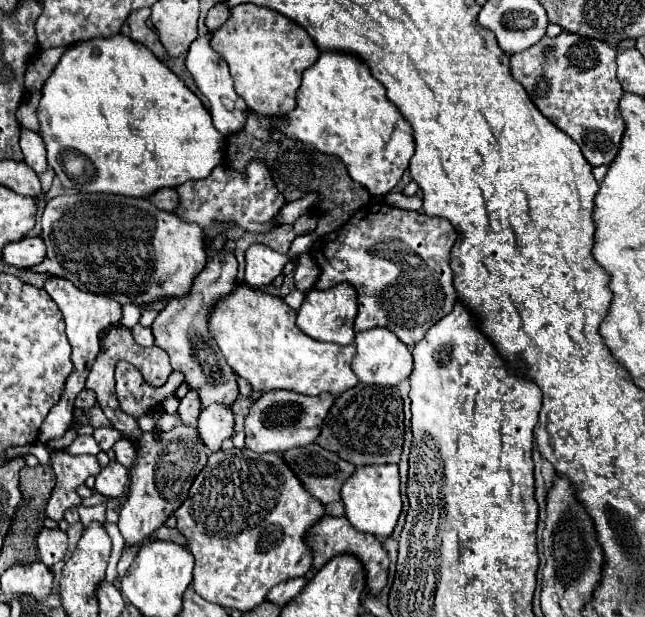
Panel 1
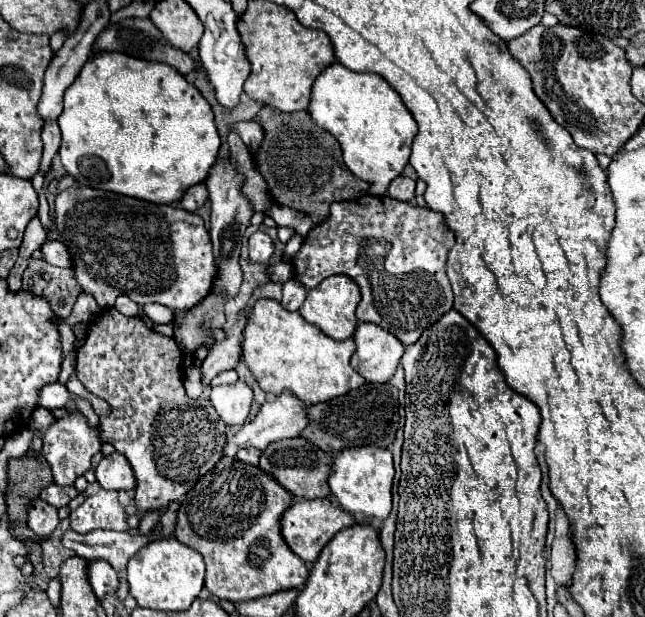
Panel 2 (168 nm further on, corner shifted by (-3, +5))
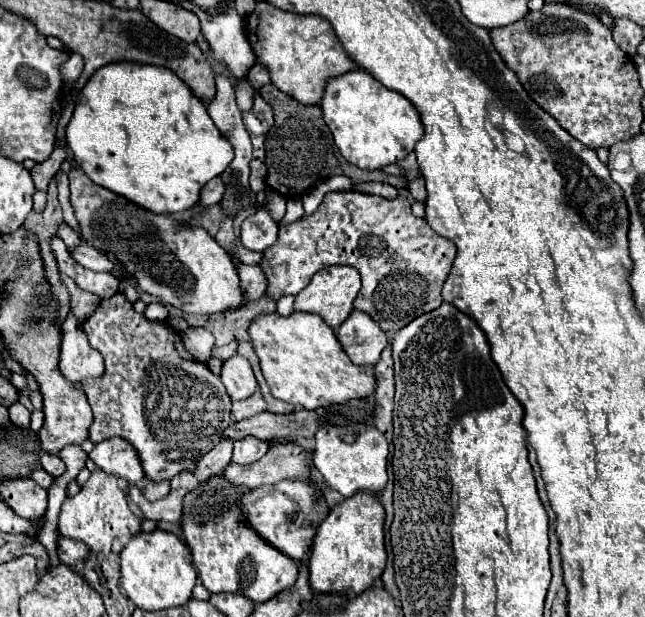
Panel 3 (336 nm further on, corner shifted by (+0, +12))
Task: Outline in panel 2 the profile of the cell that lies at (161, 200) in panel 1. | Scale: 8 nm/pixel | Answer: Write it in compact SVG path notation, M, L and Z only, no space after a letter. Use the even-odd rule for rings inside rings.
M199 183L199 185L191 187L191 191L187 191L187 195L181 199L181 207L187 209L187 211L195 211L195 209L199 209L207 199L209 199L209 191L207 191L207 187L205 187L203 183Z

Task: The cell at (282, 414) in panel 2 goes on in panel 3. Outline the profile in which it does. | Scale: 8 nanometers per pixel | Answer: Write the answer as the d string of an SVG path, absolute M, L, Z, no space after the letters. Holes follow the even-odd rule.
M222 438L216 448L212 448L212 452L208 452L198 468L196 468L196 476L198 480L208 480L210 476L214 474L220 474L228 464L230 464L230 456L232 456L232 446L234 446L234 440L232 438Z

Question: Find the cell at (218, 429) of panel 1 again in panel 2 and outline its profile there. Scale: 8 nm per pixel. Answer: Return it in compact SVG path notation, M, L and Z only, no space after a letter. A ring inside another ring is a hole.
M245 381L219 385L211 389L211 403L227 425L241 425L251 409L253 391Z

